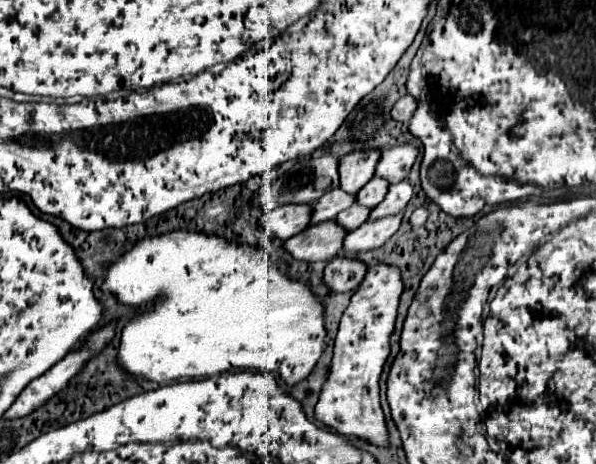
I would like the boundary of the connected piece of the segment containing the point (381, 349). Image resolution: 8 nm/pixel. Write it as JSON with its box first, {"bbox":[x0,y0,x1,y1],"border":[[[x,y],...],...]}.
{"bbox":[315,264,403,446],"border":[[[379,264],[367,270],[363,284],[355,290],[335,338],[333,362],[323,384],[315,418],[343,436],[359,436],[377,446],[387,444],[387,426],[379,402],[379,378],[389,356],[389,336],[395,328],[399,296],[403,292],[401,272]]]}

